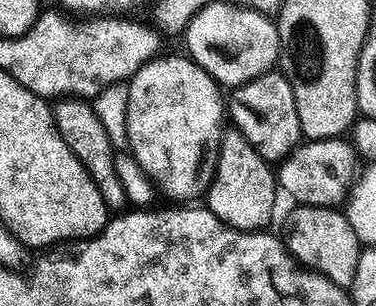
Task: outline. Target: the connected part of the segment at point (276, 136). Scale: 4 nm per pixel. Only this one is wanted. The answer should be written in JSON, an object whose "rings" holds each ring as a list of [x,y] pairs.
{"rings":[[[272,71],[244,85],[234,86],[229,93],[229,121],[268,163],[288,157],[301,141],[301,123],[297,119],[297,103],[293,103],[293,87],[285,75]]]}

